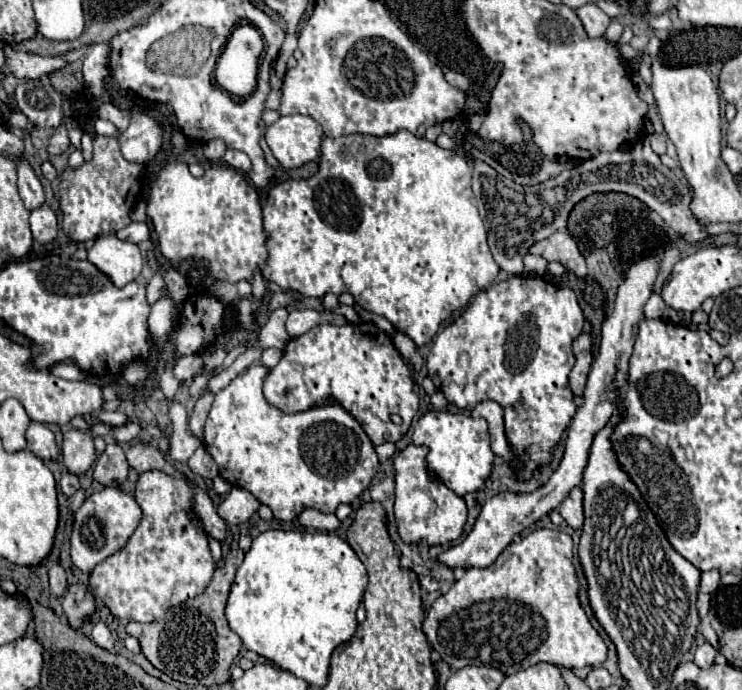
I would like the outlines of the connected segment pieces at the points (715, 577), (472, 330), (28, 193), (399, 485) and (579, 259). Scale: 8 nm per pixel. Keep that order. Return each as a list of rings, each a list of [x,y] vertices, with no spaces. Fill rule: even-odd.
[[[715,569],[701,573],[699,591],[703,591],[703,593],[713,593],[717,587],[719,587],[719,573],[717,573]]]
[[[513,275],[483,289],[473,303],[437,335],[427,355],[429,377],[435,387],[443,391],[443,395],[460,410],[473,409],[487,399],[497,401],[501,407],[517,407],[517,413],[511,413],[513,423],[505,425],[505,433],[525,465],[523,471],[519,471],[521,479],[529,479],[535,467],[551,461],[551,447],[559,443],[577,411],[573,391],[569,387],[569,371],[575,365],[571,345],[581,335],[583,323],[583,311],[571,289],[553,289],[551,283],[541,277]],[[515,419],[521,419],[521,425],[517,425]],[[523,419],[529,419],[529,425],[523,425]]]
[[[21,159],[17,163],[17,171],[19,171],[19,195],[21,195],[23,203],[25,203],[25,207],[29,211],[41,207],[45,203],[45,193],[43,193],[41,181],[33,173],[33,169],[29,167],[27,159]]]
[[[407,445],[395,459],[395,519],[399,527],[399,535],[407,543],[425,543],[425,545],[443,545],[449,541],[457,541],[463,533],[463,525],[467,523],[467,505],[465,499],[455,495],[449,487],[443,483],[433,483],[427,473],[427,457],[429,449],[425,445]]]
[[[555,231],[551,237],[535,243],[529,253],[541,255],[545,261],[561,261],[567,269],[571,269],[579,279],[587,277],[585,259],[577,249],[575,239],[567,231]]]

